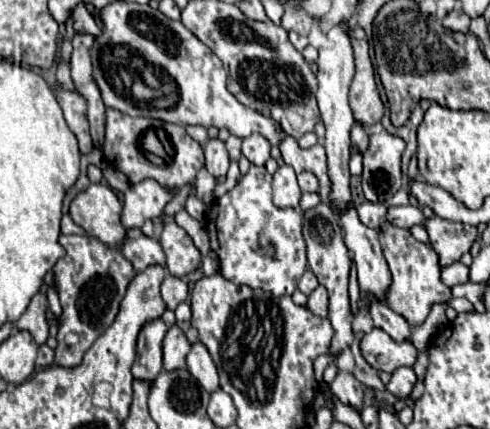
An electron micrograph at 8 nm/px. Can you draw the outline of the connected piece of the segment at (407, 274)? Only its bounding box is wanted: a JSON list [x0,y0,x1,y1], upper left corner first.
[379,221,451,327]

